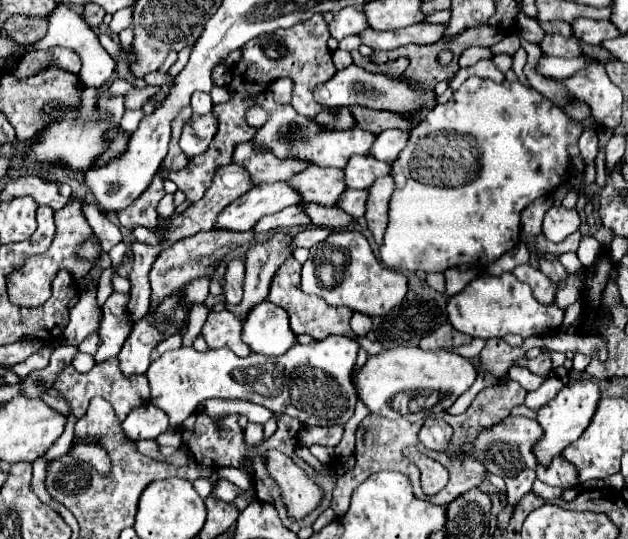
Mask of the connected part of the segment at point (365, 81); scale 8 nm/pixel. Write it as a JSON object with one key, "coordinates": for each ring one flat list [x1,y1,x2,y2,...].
{"coordinates":[[355,64,347,66,345,70,335,72,335,76,323,84,319,84,313,90,313,98,317,100,317,104,325,106,325,108,337,108,337,106,353,106,353,104,361,104,367,108,377,108,377,110,393,110,393,112,415,112,421,106,427,106,435,100,435,92,425,92,419,94,415,92,411,86,407,86,405,82,401,82,399,78,389,78,383,74,371,74,363,68,357,68]]}

